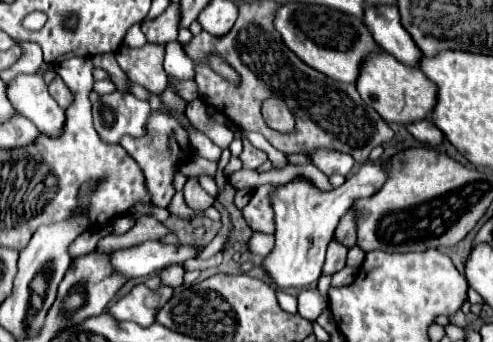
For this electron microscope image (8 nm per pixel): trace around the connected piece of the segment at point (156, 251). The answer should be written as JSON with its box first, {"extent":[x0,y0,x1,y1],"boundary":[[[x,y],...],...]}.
{"extent":[110,242,194,278],"boundary":[[[144,242],[138,246],[114,250],[110,254],[112,270],[124,278],[138,278],[156,274],[166,266],[182,264],[188,258],[194,258],[194,247],[181,244],[163,244],[162,242]]]}

